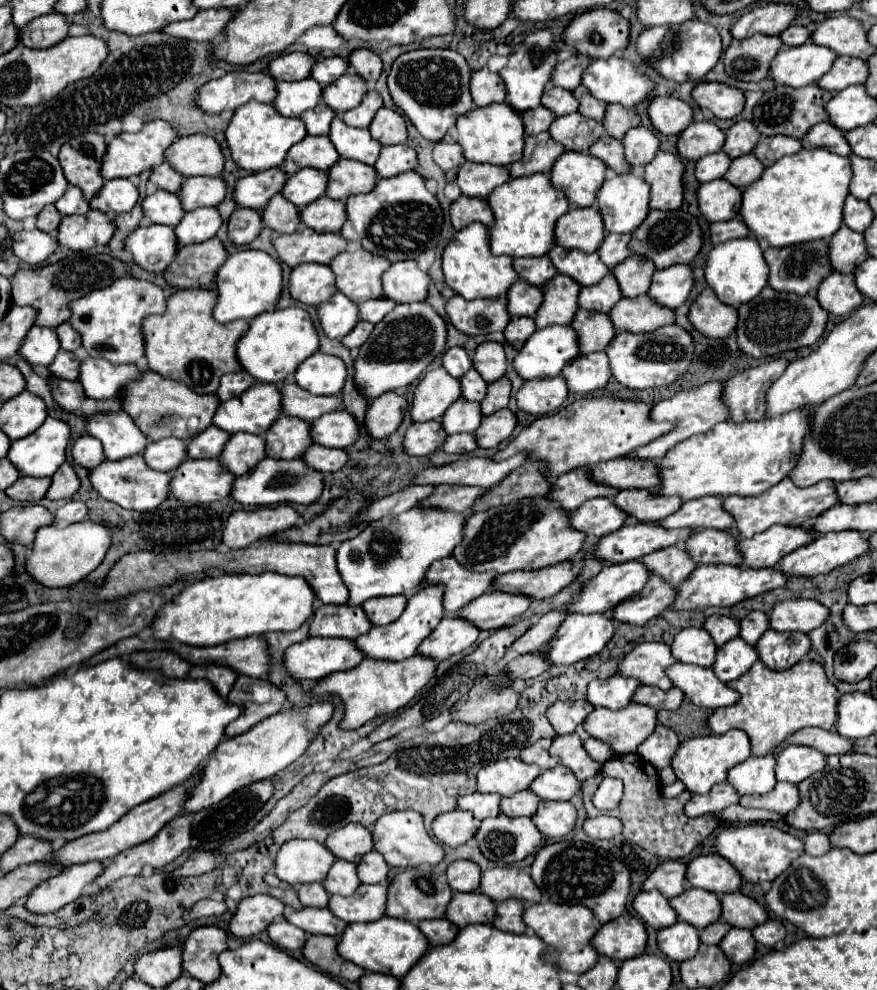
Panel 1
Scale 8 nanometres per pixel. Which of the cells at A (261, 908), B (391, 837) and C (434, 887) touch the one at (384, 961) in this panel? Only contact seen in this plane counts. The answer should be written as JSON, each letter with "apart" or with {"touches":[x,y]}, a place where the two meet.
{"A":"apart","B":"apart","C":{"touches":[401,919]}}

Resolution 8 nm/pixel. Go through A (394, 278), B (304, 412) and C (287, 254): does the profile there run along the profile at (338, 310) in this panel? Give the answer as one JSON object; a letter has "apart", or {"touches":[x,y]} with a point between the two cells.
{"A":"apart","B":"apart","C":"apart"}

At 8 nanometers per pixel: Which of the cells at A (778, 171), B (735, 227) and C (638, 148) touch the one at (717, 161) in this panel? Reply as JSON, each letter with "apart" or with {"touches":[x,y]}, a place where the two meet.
{"A":"apart","B":"apart","C":"apart"}

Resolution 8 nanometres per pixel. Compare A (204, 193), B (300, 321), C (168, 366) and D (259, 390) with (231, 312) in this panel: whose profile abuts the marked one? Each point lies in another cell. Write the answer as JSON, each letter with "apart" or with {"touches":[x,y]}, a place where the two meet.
{"A":"apart","B":{"touches":[260,313]},"C":{"touches":[225,322]},"D":"apart"}

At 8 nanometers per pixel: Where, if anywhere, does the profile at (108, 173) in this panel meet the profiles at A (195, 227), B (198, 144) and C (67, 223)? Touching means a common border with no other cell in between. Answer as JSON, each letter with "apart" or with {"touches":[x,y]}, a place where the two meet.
{"A":"apart","B":{"touches":[167,148]},"C":"apart"}

